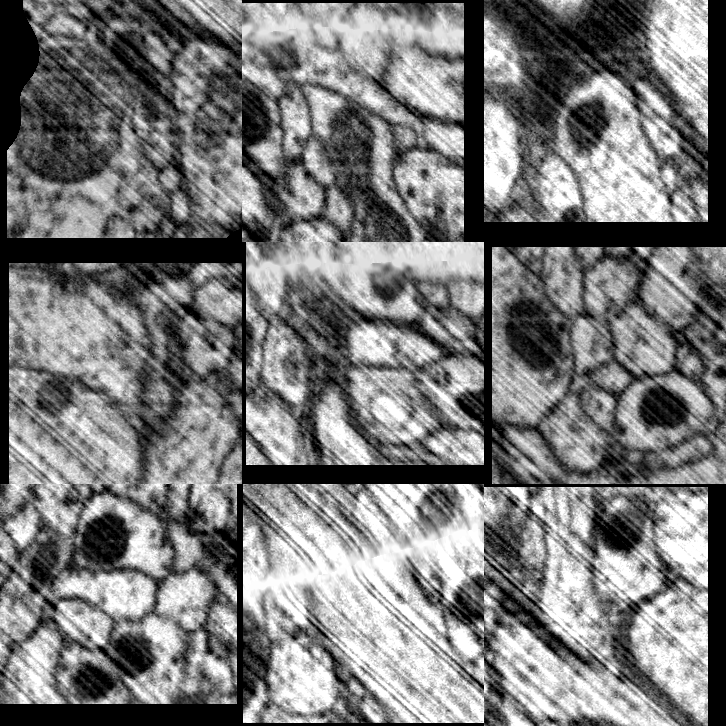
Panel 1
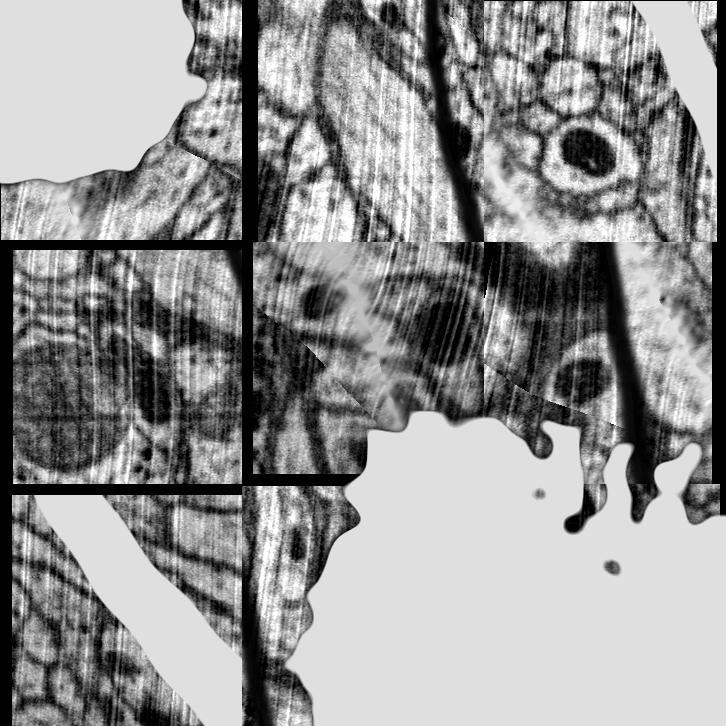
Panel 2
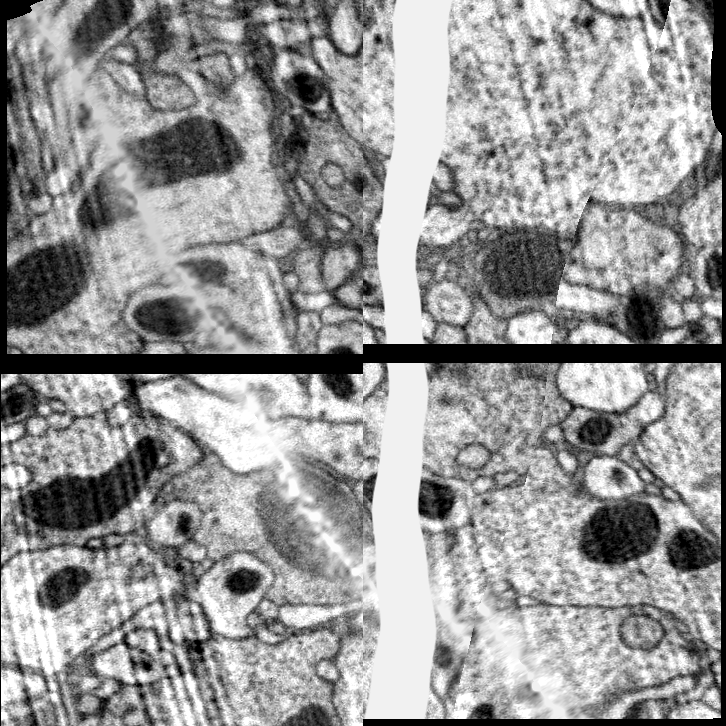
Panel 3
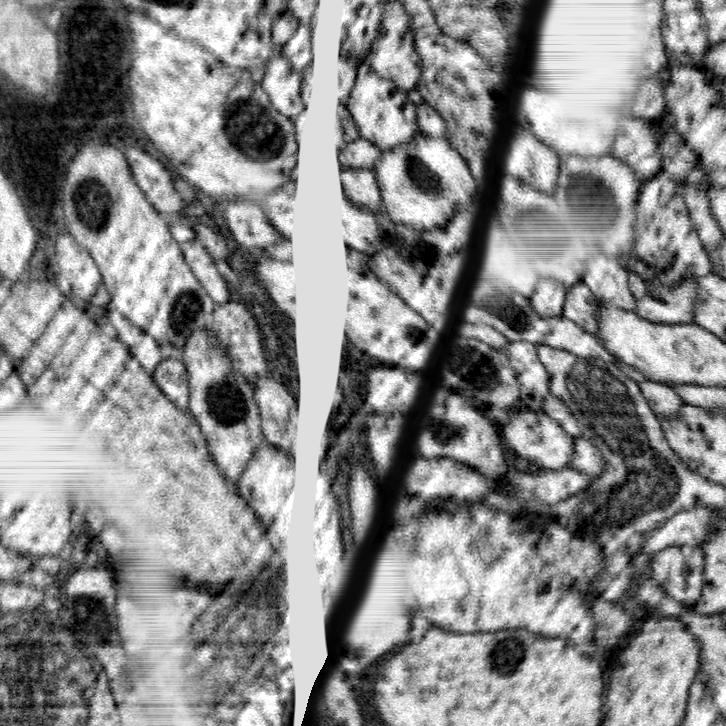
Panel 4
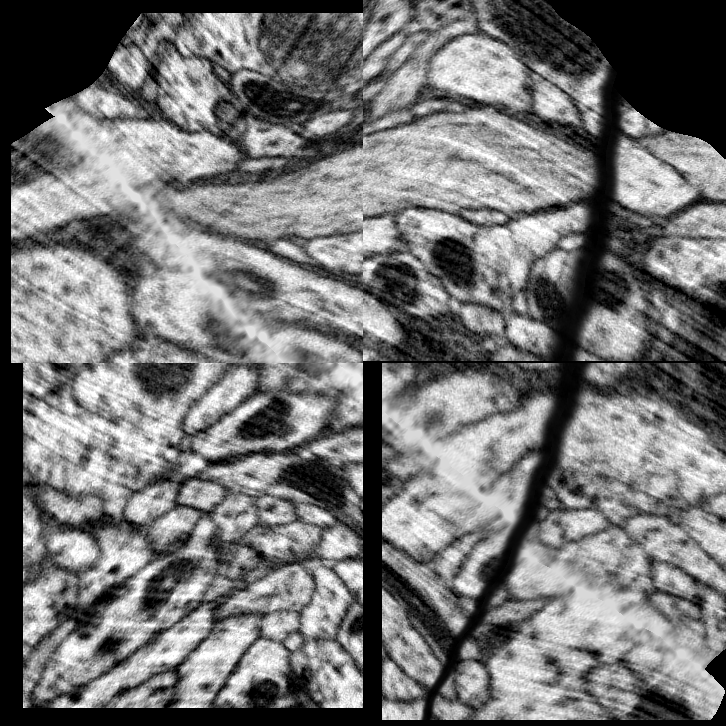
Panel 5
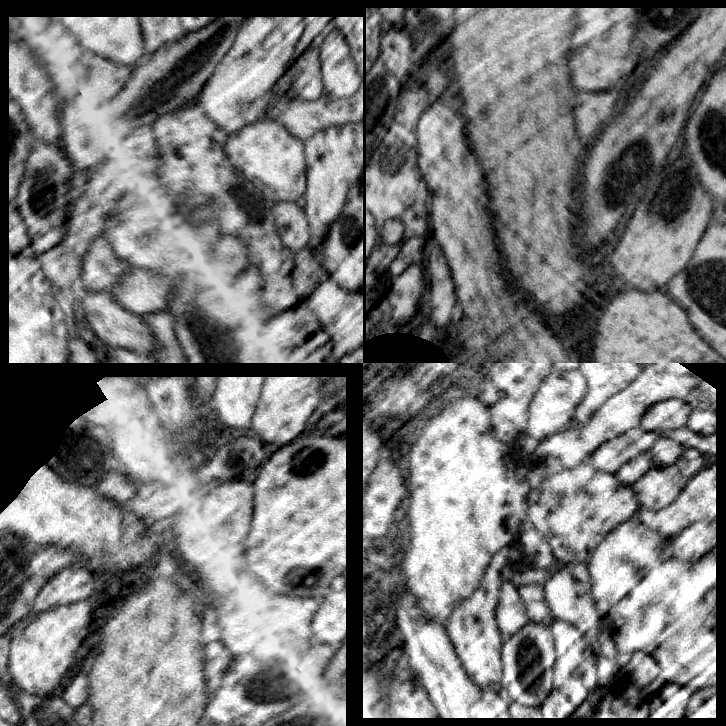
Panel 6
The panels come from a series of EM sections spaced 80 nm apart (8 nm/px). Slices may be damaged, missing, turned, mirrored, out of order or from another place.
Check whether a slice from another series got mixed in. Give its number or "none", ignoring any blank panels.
3

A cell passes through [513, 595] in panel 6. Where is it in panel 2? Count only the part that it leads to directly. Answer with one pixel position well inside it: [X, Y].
[527, 146]

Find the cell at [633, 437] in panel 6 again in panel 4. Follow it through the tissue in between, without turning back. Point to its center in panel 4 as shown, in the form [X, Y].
[298, 49]

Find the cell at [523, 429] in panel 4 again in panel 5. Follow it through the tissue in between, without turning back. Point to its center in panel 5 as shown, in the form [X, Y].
[204, 496]

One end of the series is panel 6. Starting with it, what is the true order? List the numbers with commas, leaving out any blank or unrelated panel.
6, 5, 2, 1, 4

